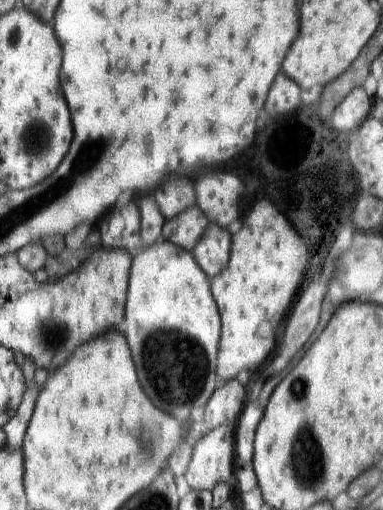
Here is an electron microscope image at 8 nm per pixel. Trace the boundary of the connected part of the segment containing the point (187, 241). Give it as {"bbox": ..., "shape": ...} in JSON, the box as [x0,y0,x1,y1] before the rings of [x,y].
{"bbox":[161,206,211,252],"shape":[[[199,206],[189,207],[183,213],[175,215],[173,219],[165,220],[161,239],[171,241],[181,249],[192,252],[193,247],[199,245],[199,239],[203,237],[207,225],[211,225],[211,222],[201,208]]]}

